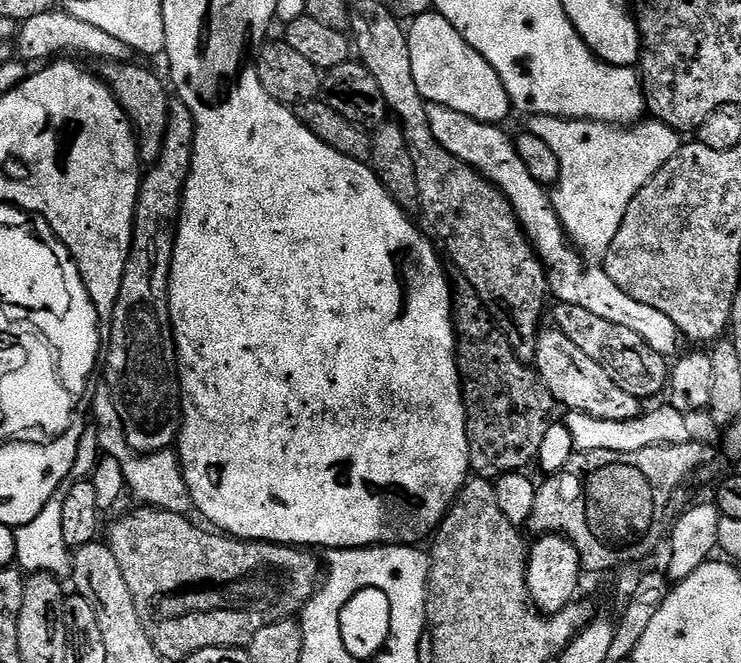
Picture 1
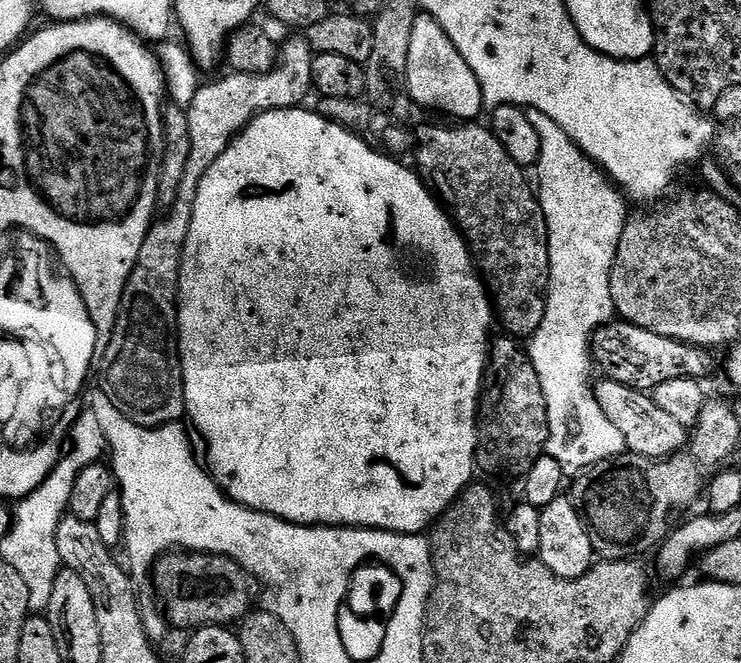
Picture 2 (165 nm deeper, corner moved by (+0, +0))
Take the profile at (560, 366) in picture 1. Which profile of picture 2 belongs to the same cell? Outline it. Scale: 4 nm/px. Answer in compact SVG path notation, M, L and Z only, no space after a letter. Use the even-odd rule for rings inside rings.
M600 378L595 381L596 401L602 406L606 418L614 422L628 443L627 451L637 452L651 460L666 460L670 456L683 453L690 444L690 430L682 426L670 414L665 414L647 392L639 392L616 380Z

